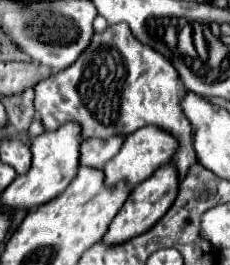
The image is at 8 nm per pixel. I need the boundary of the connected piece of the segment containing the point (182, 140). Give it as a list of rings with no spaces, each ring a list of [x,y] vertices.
[[[118,23],[114,27],[110,25],[104,33],[96,33],[90,47],[76,63],[72,63],[72,67],[52,73],[50,79],[44,79],[34,87],[34,109],[46,131],[56,131],[66,123],[78,123],[82,129],[82,141],[130,135],[146,125],[160,127],[178,141],[178,149],[172,155],[170,165],[174,165],[178,183],[182,183],[190,167],[198,163],[192,149],[190,121],[178,107],[182,91],[186,89],[182,87],[174,67],[170,67],[170,61],[138,43],[126,23]]]

